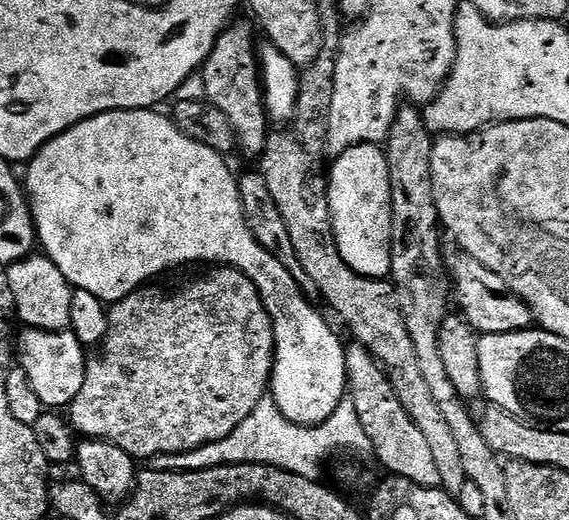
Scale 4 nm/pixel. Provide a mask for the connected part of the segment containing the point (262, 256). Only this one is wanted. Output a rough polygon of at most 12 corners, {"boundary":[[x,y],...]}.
{"boundary":[[153,108],[52,138],[37,241],[106,304],[241,270],[273,321],[273,403],[346,401],[346,343],[255,240],[226,155]]}

